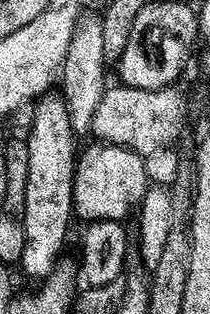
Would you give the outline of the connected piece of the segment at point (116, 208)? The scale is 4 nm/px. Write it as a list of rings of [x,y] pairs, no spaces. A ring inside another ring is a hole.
[[[92,142],[92,147],[87,147],[78,152],[75,164],[75,180],[73,181],[73,211],[84,221],[97,219],[118,219],[126,220],[127,211],[134,212],[143,201],[143,194],[148,189],[147,167],[144,156],[136,151],[130,151],[124,147],[118,147],[112,143]]]

